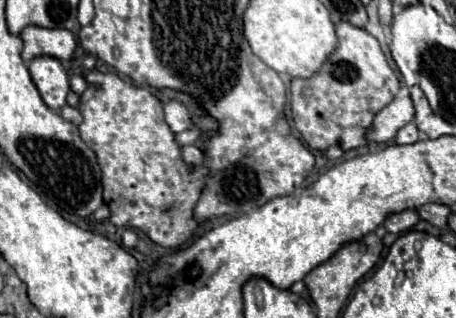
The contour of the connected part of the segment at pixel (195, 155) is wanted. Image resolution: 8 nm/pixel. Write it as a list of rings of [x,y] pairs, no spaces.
[[[194,145],[184,147],[184,149],[182,149],[182,157],[184,157],[186,163],[192,163],[192,165],[204,163],[204,151],[200,151],[200,149],[194,147]]]

